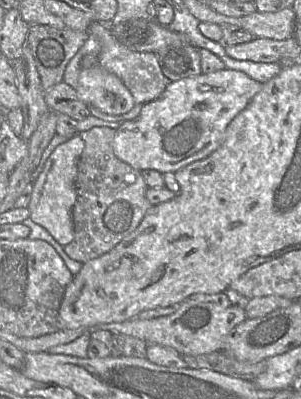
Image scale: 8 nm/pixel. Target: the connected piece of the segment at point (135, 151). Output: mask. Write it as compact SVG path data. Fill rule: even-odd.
M227 68L173 81L158 98L143 104L137 117L123 122L116 129L114 154L139 171L151 169L162 174L175 173L195 161L208 157L220 146L229 123L247 107L262 85L241 71Z

